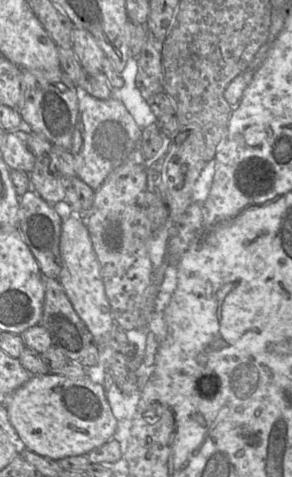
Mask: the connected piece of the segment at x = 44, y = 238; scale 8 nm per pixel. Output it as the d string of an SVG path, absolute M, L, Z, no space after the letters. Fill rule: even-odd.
M27 191L20 197L17 228L22 240L35 257L44 277L58 279L62 270L60 253L60 235L62 219L53 205L47 203L38 194Z

